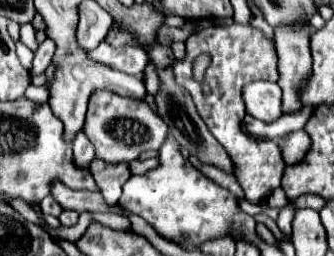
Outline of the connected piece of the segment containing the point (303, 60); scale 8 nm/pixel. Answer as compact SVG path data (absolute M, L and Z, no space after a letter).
M290 23L274 27L274 41L278 51L278 85L284 91L284 113L294 113L300 107L298 89L302 79L310 75L310 23Z

